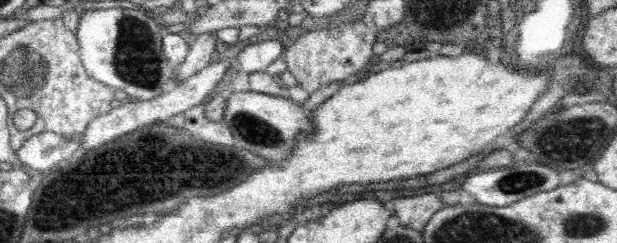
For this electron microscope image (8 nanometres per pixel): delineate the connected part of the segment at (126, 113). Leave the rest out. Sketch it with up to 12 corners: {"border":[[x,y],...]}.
{"border":[[213,61],[149,102],[129,99],[91,122],[82,152],[205,104],[234,65]]}

